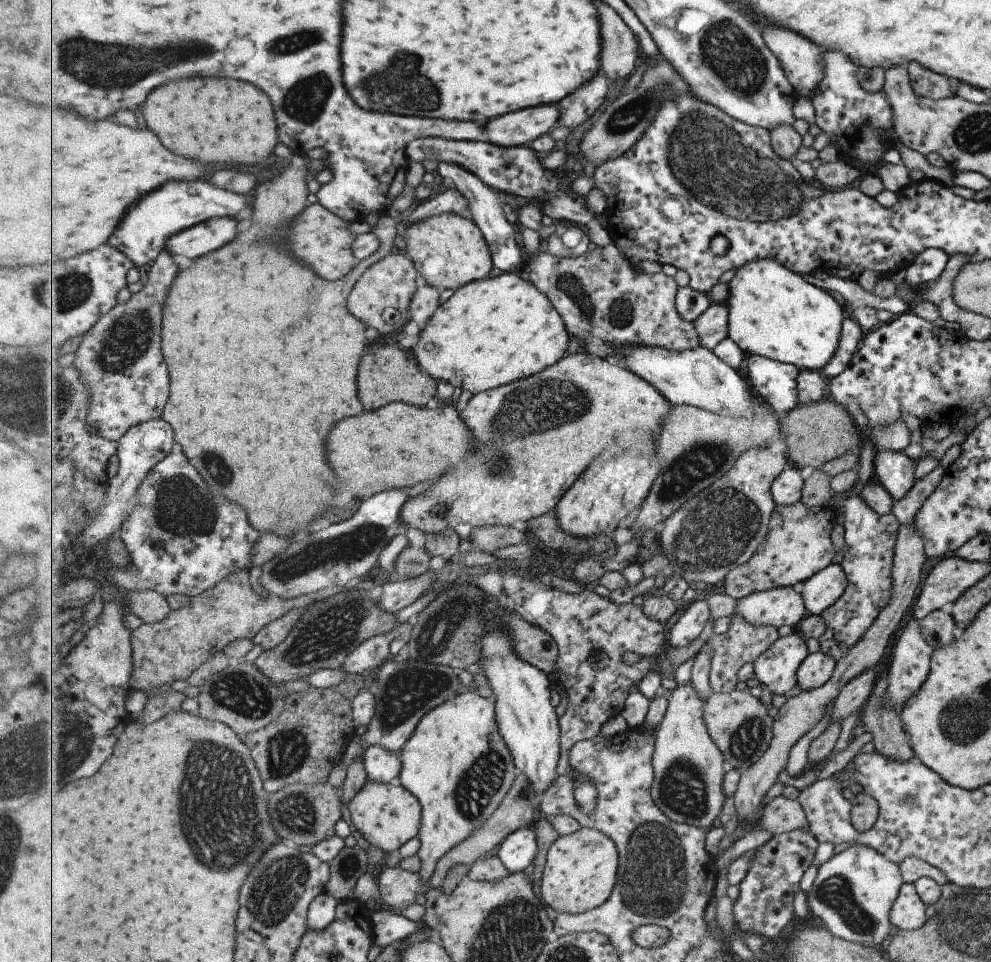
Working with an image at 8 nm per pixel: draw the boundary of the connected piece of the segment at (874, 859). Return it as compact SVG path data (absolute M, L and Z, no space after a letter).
M854 843L818 866L807 891L808 910L831 934L857 942L857 945L879 944L889 936L891 923L887 914L902 883L898 865L872 847Z

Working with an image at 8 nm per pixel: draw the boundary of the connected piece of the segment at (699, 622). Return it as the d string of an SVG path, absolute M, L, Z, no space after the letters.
M706 599L682 606L669 628L669 646L683 648L695 642L711 617L711 608Z

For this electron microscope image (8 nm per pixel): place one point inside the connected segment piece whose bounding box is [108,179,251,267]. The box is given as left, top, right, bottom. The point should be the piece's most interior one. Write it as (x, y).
(179, 205)

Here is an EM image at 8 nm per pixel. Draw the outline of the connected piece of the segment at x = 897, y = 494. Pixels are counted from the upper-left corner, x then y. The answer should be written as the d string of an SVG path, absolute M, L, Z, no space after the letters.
M876 450L873 475L894 500L899 500L913 486L914 465L915 461L909 460L903 452Z

